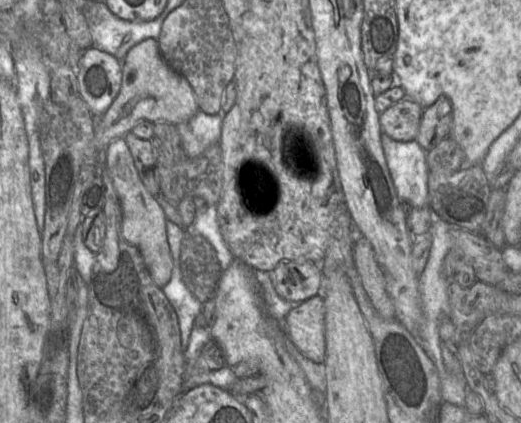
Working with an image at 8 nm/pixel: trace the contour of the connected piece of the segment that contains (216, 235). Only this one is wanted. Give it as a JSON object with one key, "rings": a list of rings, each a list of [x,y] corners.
{"rings":[[[195,202],[195,218],[193,222],[185,228],[190,233],[198,233],[203,236],[213,246],[221,269],[227,269],[235,260],[229,251],[220,232],[217,206],[198,206]]]}

